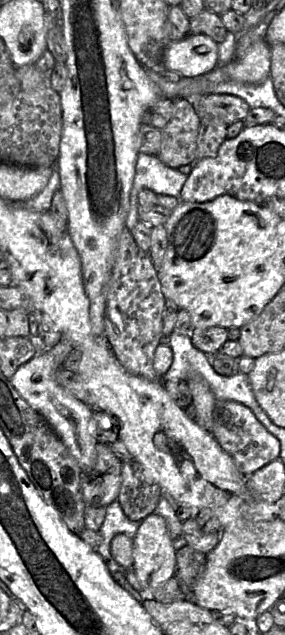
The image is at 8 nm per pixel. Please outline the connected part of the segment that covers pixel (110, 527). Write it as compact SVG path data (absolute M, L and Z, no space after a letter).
M117 500L106 506L106 517L100 529L103 541L96 552L103 559L110 572L121 572L126 574L128 571L128 569L118 564L111 555L111 542L113 538L117 534L125 534L133 539L140 524L141 522L131 521L125 515Z

